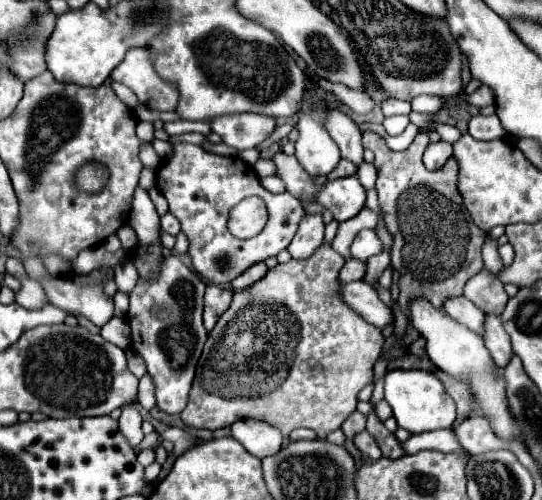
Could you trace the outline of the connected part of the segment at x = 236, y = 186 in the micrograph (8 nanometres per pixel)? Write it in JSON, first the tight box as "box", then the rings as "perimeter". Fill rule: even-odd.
{"box":[156,143,304,283],"perimeter":[[[172,143],[172,153],[168,157],[164,157],[160,161],[160,167],[156,169],[156,189],[166,197],[168,205],[170,205],[170,213],[180,221],[182,225],[182,233],[188,237],[190,247],[188,247],[188,255],[192,257],[194,269],[210,283],[230,283],[234,277],[238,277],[246,267],[264,261],[268,257],[278,255],[282,249],[286,249],[298,229],[300,219],[304,217],[304,207],[298,199],[294,199],[290,193],[282,193],[282,195],[274,195],[270,191],[266,191],[260,185],[258,175],[254,173],[252,165],[248,165],[246,161],[242,161],[240,157],[222,157],[222,155],[214,155],[210,151],[204,151],[202,147],[194,145],[194,143]],[[246,197],[260,197],[266,203],[268,209],[268,223],[266,227],[252,239],[238,239],[234,237],[226,223],[228,223],[228,213],[234,205],[238,205],[242,199]]]}

